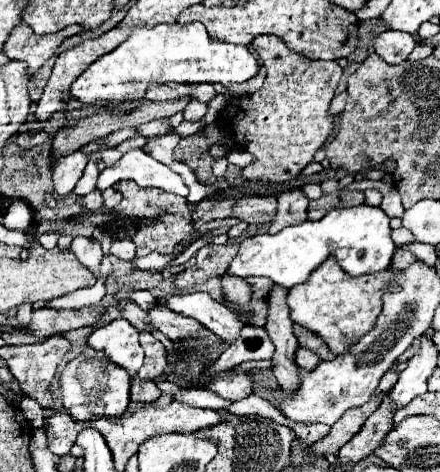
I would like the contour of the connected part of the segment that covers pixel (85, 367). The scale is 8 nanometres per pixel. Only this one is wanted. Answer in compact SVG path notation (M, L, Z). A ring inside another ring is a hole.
M85 348L83 354L79 354L73 362L67 364L67 368L61 374L61 398L65 408L75 420L93 420L99 416L121 416L129 406L129 374L115 366L113 362L107 362L107 356L97 350Z

